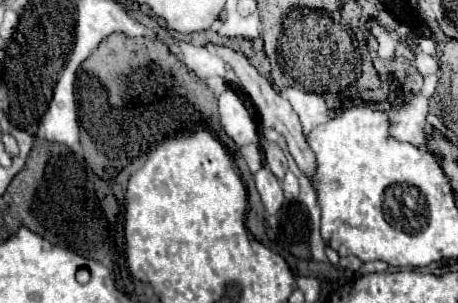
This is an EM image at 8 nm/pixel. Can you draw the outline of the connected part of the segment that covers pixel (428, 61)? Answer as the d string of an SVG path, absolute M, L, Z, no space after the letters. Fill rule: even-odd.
M417 53L417 59L415 59L415 67L417 67L419 75L423 75L423 77L427 77L427 75L433 75L433 73L437 73L437 69L439 69L437 61L435 61L433 57L425 55L425 53Z

